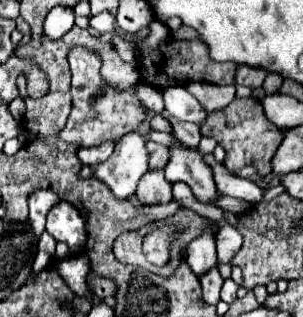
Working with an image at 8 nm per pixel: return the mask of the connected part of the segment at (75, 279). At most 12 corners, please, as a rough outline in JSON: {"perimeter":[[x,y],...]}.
{"perimeter":[[87,257],[59,263],[59,275],[77,295],[85,295]]}

